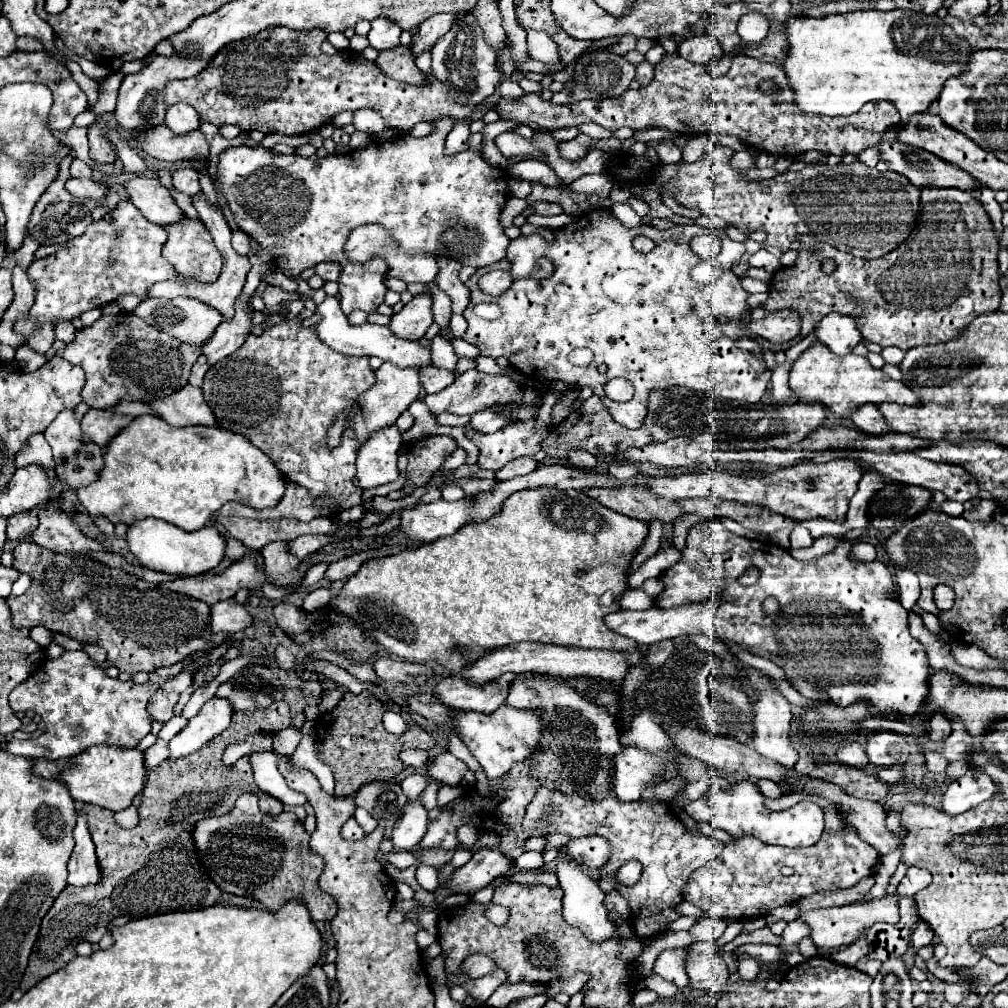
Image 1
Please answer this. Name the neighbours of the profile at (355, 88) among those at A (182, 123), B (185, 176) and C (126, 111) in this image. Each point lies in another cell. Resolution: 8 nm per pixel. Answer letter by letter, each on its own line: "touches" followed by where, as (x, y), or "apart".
A: touches (190, 106)
B: apart
C: touches (180, 79)

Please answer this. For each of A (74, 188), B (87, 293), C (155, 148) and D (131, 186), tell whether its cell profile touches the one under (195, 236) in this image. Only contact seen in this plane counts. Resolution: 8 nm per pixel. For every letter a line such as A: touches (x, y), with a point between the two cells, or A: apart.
A: apart
B: touches (162, 253)
C: apart
D: touches (175, 221)

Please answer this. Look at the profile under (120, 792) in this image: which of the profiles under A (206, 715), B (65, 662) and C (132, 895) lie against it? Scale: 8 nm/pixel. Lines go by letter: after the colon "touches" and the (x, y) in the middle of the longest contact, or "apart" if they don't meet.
A: apart
B: touches (104, 744)
C: touches (98, 806)

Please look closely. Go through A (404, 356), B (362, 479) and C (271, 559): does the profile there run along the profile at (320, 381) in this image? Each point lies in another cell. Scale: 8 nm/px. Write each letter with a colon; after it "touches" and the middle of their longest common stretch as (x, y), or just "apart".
A: touches (332, 348)
B: touches (355, 471)
C: apart

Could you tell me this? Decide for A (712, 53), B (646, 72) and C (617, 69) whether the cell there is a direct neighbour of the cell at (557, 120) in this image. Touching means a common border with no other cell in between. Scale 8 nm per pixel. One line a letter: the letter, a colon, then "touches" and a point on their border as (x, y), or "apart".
A: touches (690, 60)
B: touches (652, 79)
C: touches (590, 98)

